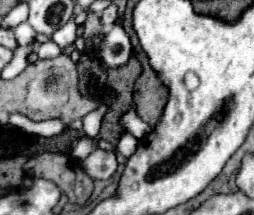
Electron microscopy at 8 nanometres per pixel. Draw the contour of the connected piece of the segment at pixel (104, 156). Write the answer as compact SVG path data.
M96 150L82 162L82 168L84 172L88 172L92 180L108 180L116 172L118 162L116 162L114 152Z

